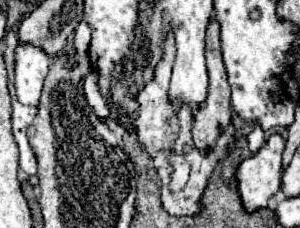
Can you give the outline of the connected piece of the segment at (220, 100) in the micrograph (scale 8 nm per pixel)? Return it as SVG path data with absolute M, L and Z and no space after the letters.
M210 19L208 29L206 29L206 69L208 69L208 97L204 101L204 105L200 107L200 111L194 111L194 119L192 119L192 137L194 137L194 145L200 147L204 153L210 151L210 147L216 143L216 137L220 135L222 129L226 129L230 125L230 85L226 79L226 69L224 69L224 61L222 61L222 53L220 53L220 25L216 19Z

